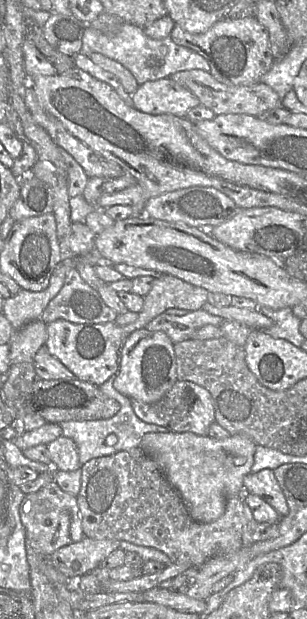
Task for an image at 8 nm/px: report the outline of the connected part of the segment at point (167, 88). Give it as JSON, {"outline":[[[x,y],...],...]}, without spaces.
{"outline":[[[170,77],[147,81],[131,94],[135,109],[151,114],[172,114],[183,118],[187,112],[200,104],[188,89]]]}

